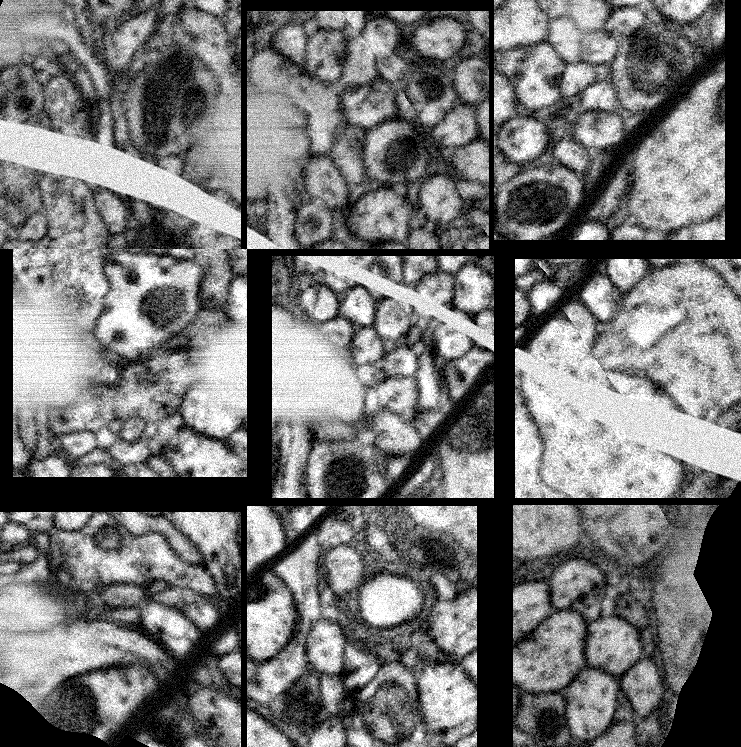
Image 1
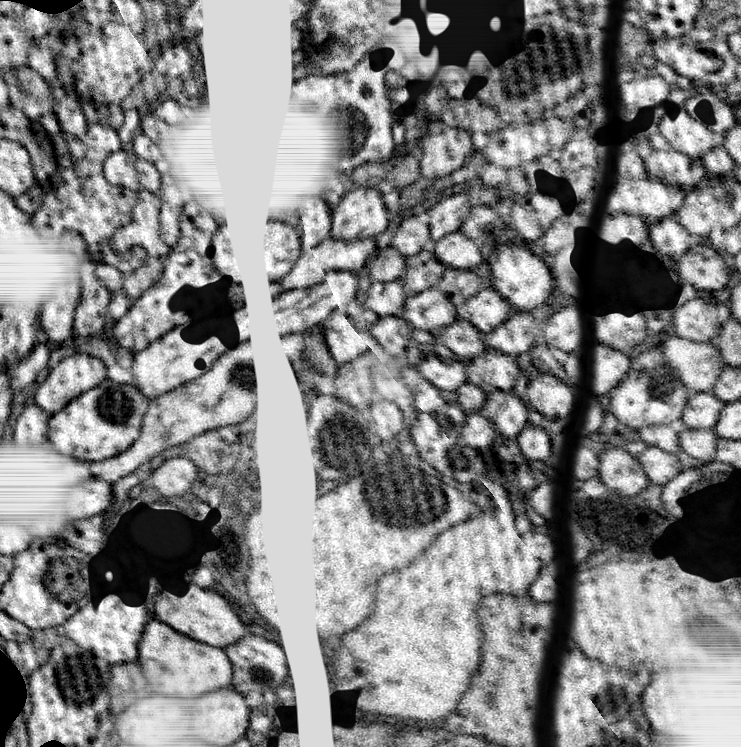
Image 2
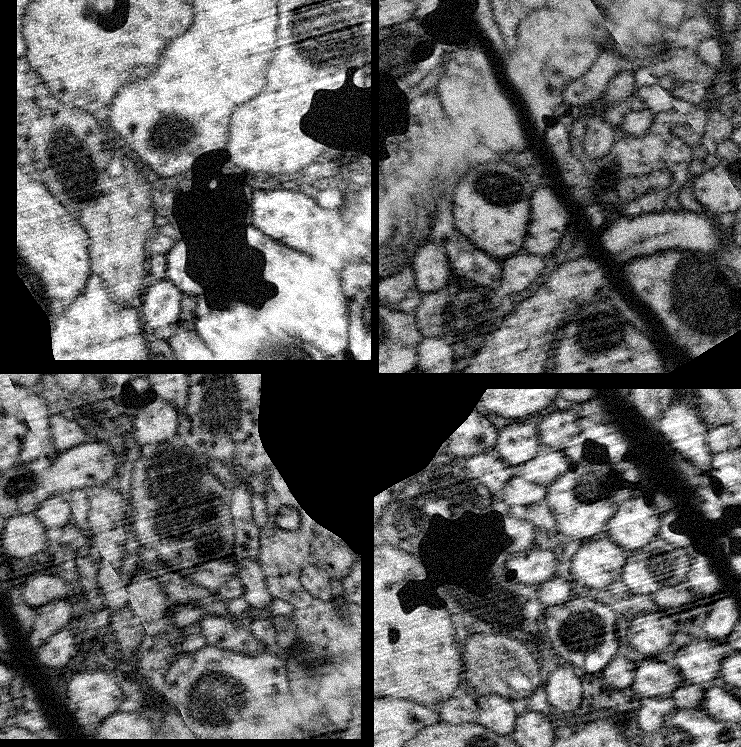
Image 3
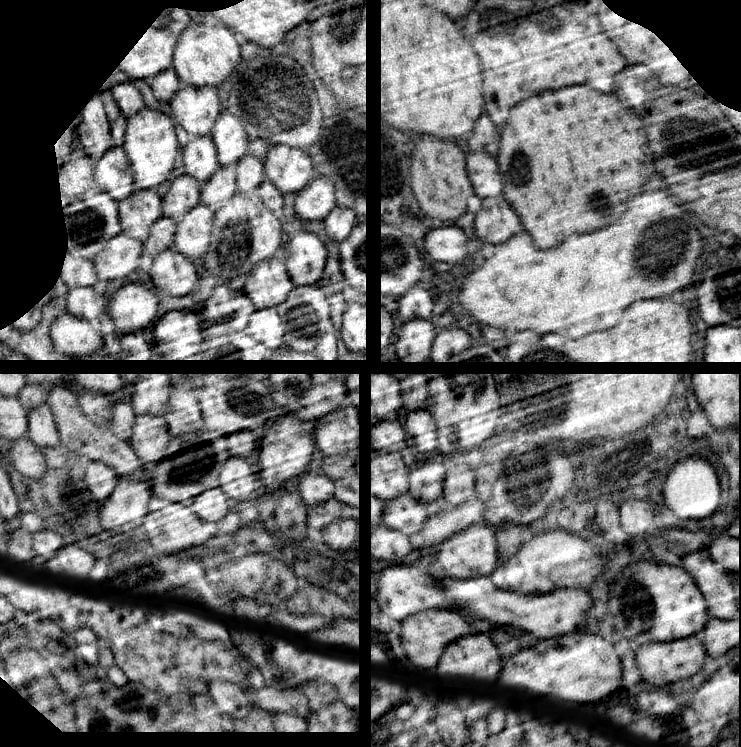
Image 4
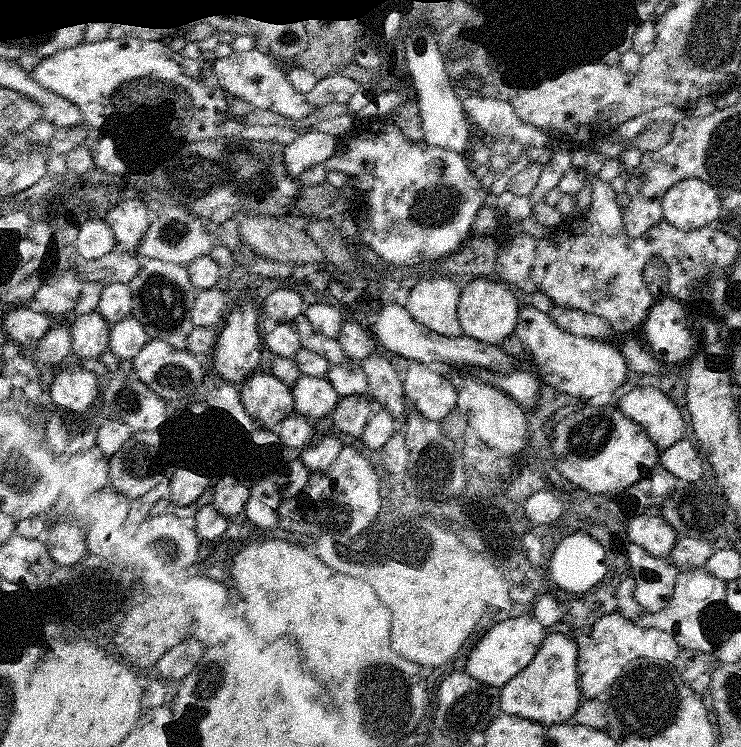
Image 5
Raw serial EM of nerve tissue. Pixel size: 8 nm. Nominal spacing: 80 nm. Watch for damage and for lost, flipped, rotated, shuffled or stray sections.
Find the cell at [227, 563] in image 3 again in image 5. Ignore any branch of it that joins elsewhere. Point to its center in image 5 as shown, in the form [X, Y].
[310, 149]

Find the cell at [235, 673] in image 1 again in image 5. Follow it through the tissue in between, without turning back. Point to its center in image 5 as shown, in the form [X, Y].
[680, 461]

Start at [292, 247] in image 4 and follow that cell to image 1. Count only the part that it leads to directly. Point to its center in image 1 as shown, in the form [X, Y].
[521, 138]

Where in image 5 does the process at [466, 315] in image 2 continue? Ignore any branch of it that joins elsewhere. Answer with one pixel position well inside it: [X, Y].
[266, 399]

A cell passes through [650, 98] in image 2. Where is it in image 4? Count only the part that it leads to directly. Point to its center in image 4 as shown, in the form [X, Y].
[26, 457]

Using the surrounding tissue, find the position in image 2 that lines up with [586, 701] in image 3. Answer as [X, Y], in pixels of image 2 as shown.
[535, 483]

